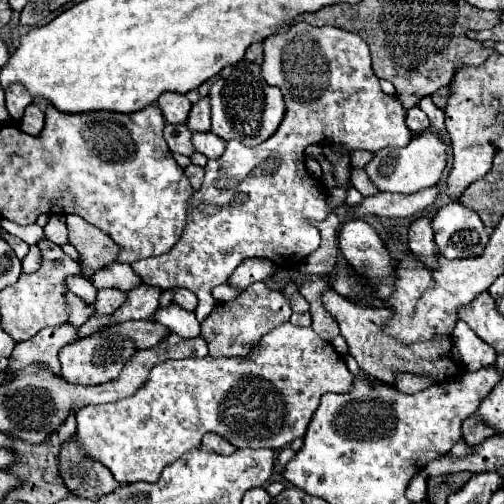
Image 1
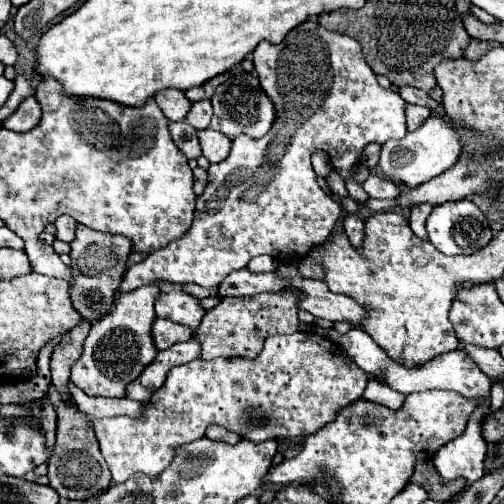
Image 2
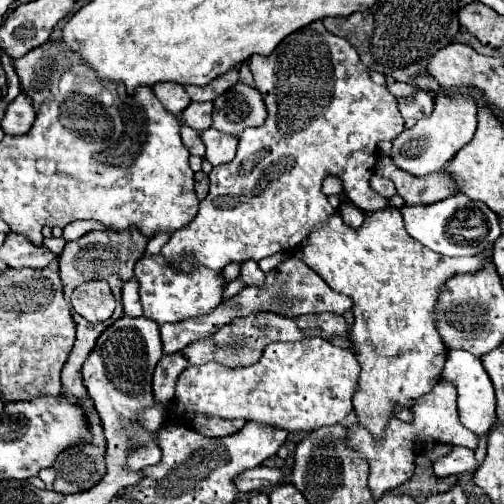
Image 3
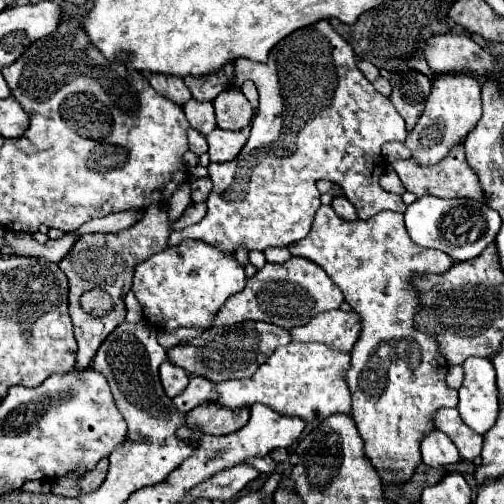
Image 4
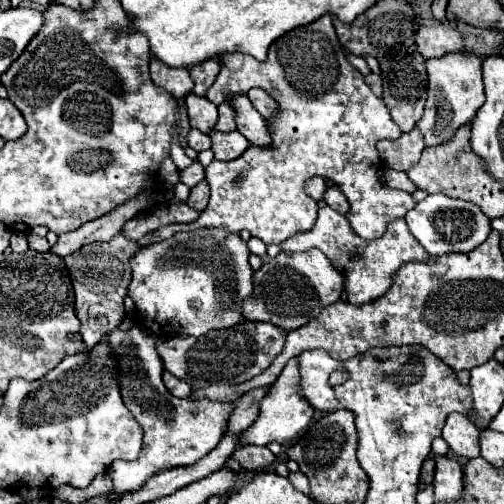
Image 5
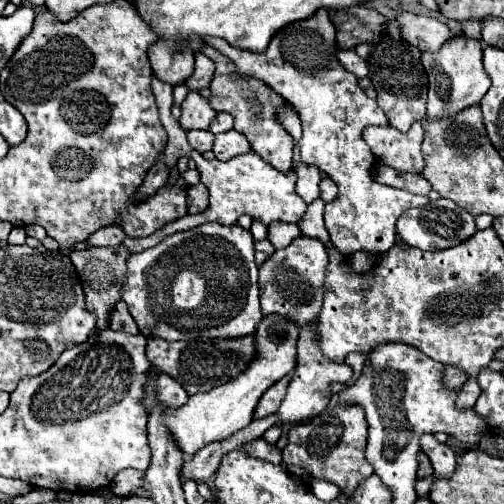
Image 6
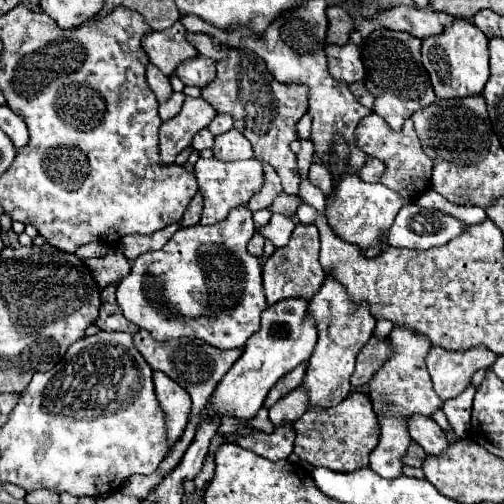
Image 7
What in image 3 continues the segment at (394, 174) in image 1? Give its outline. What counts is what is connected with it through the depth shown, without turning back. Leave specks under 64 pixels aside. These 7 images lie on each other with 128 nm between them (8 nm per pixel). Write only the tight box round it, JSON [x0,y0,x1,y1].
[392,96,476,176]

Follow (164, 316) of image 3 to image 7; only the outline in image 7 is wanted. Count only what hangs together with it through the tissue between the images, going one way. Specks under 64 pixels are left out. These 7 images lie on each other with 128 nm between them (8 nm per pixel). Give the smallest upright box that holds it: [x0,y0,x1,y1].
[116,208,266,348]

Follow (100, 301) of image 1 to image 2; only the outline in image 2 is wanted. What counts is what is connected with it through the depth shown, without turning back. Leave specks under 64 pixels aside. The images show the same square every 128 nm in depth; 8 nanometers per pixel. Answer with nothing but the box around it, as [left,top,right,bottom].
[50,320,90,404]

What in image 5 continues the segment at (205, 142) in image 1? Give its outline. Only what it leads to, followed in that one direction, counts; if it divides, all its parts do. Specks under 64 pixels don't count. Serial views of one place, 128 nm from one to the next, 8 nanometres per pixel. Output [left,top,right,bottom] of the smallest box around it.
[210,132,250,160]

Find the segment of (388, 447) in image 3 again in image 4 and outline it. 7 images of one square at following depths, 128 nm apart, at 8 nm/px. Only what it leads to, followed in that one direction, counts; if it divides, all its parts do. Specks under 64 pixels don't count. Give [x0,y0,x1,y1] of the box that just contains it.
[432,366,482,460]

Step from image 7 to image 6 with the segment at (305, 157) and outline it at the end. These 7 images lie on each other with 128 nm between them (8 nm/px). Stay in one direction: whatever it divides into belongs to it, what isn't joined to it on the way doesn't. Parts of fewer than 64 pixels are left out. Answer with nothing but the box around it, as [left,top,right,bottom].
[276,104,302,140]

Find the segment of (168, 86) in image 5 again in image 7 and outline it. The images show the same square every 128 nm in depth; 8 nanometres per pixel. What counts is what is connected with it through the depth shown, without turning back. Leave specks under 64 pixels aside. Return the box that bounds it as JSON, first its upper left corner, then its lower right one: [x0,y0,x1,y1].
[142,22,198,76]

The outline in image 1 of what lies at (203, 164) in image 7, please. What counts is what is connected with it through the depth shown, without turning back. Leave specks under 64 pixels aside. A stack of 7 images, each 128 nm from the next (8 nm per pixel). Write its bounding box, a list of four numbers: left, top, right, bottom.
[134,20,412,322]

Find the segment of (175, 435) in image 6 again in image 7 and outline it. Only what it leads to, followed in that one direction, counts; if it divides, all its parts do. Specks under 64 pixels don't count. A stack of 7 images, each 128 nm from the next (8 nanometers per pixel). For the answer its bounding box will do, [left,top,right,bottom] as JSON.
[194,300,316,428]

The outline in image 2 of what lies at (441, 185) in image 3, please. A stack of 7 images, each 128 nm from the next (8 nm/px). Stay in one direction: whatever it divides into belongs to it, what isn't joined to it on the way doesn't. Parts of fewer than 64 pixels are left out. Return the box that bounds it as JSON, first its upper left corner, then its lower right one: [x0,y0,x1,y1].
[410,204,432,240]

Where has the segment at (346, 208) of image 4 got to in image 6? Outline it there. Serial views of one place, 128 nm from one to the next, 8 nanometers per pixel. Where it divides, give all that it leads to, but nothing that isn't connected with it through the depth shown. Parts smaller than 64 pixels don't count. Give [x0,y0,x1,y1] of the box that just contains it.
[320,178,338,202]

